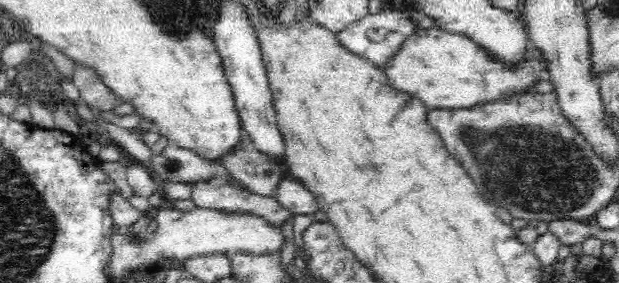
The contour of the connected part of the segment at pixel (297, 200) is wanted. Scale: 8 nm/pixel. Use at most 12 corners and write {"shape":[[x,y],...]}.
{"shape":[[293,178],[279,182],[275,199],[294,214],[315,214],[315,195]]}

